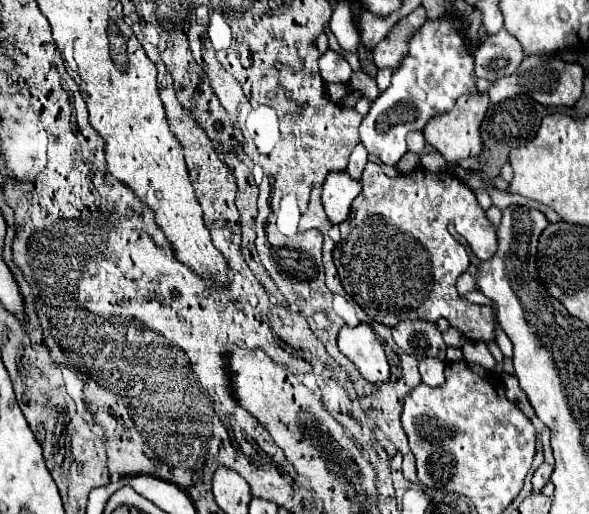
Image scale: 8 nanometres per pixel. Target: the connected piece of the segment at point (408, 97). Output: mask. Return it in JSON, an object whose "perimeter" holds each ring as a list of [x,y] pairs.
{"perimeter":[[[459,18],[427,20],[409,42],[409,56],[393,72],[391,86],[377,96],[367,116],[359,126],[359,140],[369,154],[375,154],[383,164],[395,166],[407,152],[405,136],[423,126],[437,114],[449,112],[461,94],[477,92],[473,82],[473,54],[461,34]]]}

